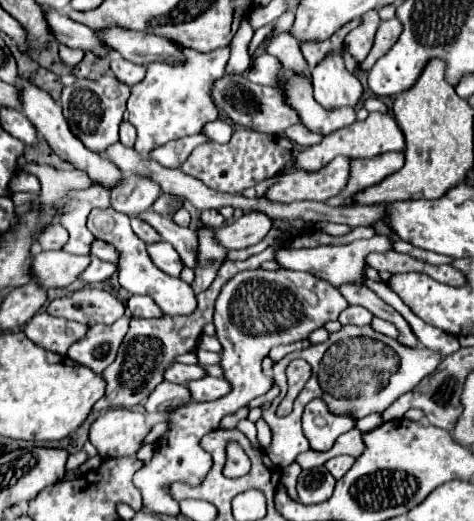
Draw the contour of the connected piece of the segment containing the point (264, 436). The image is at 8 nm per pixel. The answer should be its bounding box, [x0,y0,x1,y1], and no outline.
[256,420,272,448]

